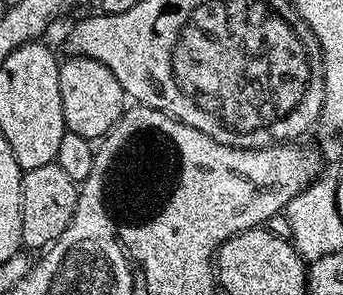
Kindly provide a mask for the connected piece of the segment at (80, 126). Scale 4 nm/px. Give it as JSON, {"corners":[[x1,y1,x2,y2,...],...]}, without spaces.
{"corners":[[72,55,68,60,60,63,58,73,58,89,62,93,62,113,64,125,70,133,78,133,78,137,86,137,93,141,99,141,108,134,108,130,124,116,126,110,126,96,122,85,118,85,118,77,102,65,102,61,94,61,85,55]]}

